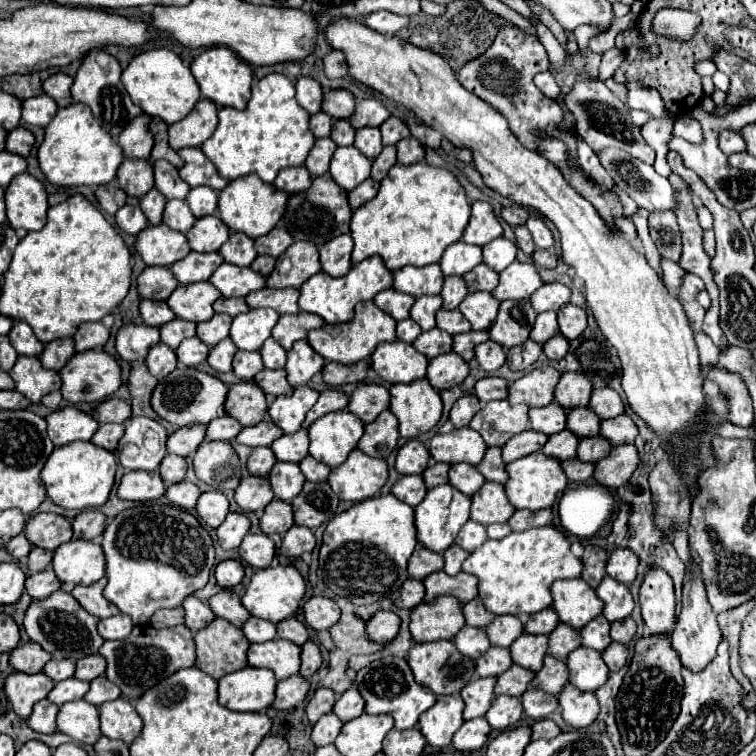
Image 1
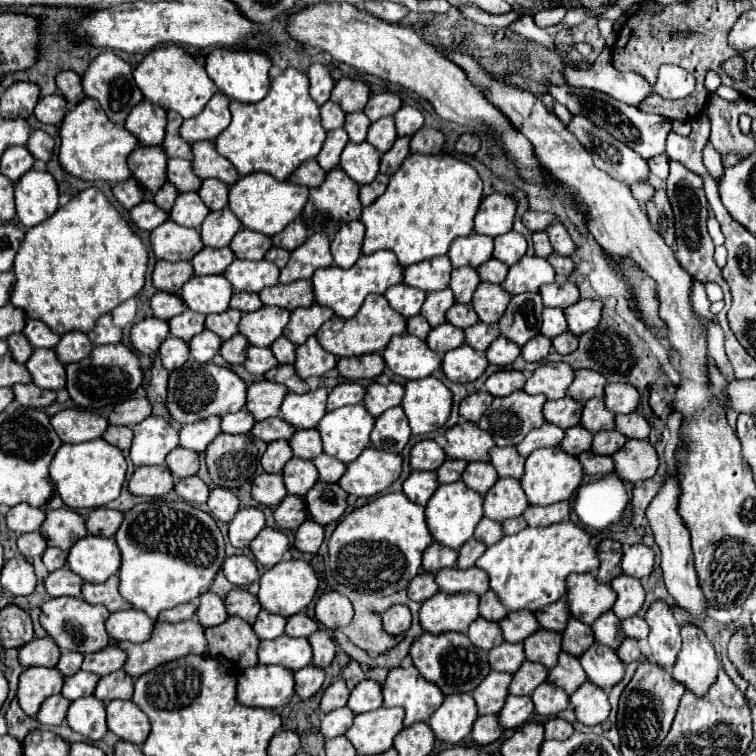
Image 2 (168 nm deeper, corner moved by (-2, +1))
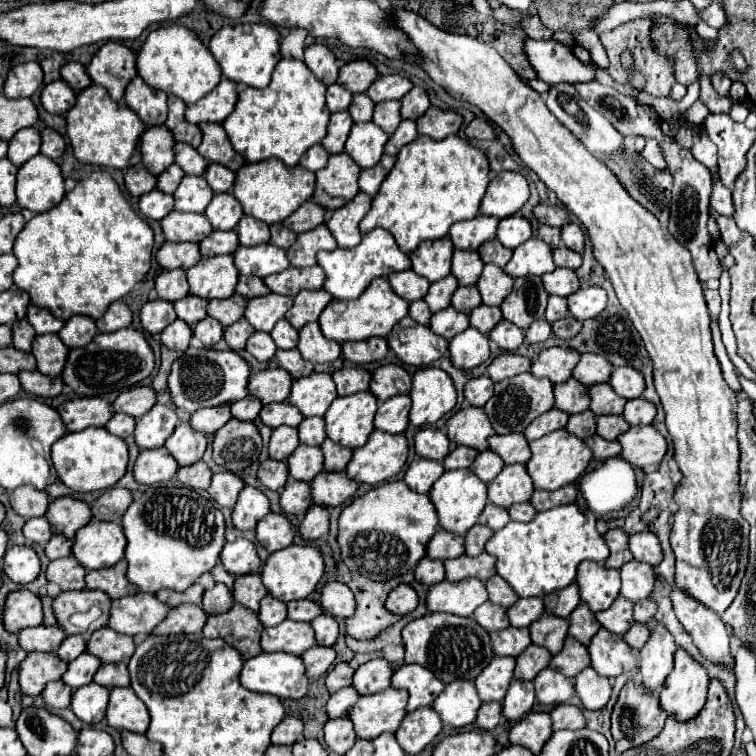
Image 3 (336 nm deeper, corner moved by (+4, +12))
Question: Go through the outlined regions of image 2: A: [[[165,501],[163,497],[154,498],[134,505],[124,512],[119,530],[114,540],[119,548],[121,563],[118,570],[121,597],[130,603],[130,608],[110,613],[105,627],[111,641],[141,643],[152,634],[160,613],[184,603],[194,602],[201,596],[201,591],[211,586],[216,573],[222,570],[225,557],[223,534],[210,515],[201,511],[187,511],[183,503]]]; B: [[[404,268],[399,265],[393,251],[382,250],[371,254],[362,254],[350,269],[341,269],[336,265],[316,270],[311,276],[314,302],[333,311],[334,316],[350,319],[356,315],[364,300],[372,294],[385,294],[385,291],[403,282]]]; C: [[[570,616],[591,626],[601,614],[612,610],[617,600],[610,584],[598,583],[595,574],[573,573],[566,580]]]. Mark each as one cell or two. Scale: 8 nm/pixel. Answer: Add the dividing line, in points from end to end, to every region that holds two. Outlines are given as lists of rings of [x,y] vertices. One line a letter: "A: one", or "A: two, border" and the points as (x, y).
A: two, border (131, 607), (142, 610), (154, 622)
B: one
C: one

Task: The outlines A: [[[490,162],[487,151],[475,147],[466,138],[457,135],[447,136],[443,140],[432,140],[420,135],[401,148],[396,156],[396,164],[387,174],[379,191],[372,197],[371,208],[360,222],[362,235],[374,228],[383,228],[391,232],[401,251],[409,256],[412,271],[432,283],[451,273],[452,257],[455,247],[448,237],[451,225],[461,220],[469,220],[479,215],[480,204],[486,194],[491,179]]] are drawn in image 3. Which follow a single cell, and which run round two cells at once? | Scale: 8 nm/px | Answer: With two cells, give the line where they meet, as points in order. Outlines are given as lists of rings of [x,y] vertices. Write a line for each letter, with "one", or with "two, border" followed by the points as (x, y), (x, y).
A: two, border (447, 237), (427, 239), (421, 242), (408, 255)

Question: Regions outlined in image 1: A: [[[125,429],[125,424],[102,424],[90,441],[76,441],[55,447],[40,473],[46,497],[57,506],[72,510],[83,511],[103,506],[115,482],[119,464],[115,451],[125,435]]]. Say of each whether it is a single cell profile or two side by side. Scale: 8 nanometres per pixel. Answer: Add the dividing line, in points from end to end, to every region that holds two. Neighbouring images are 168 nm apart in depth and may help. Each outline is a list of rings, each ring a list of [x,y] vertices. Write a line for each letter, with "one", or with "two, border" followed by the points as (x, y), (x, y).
A: two, border (90, 441), (102, 447), (114, 452)

